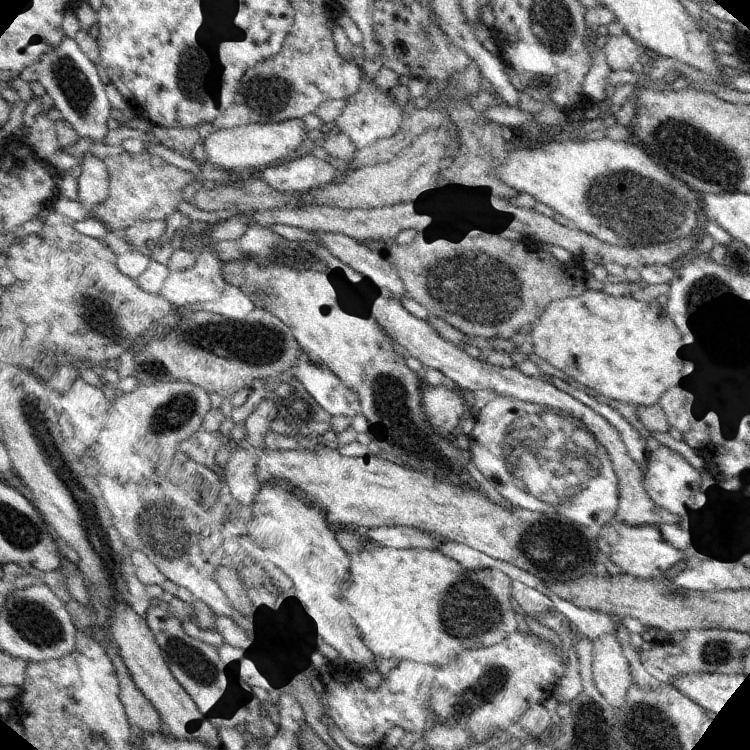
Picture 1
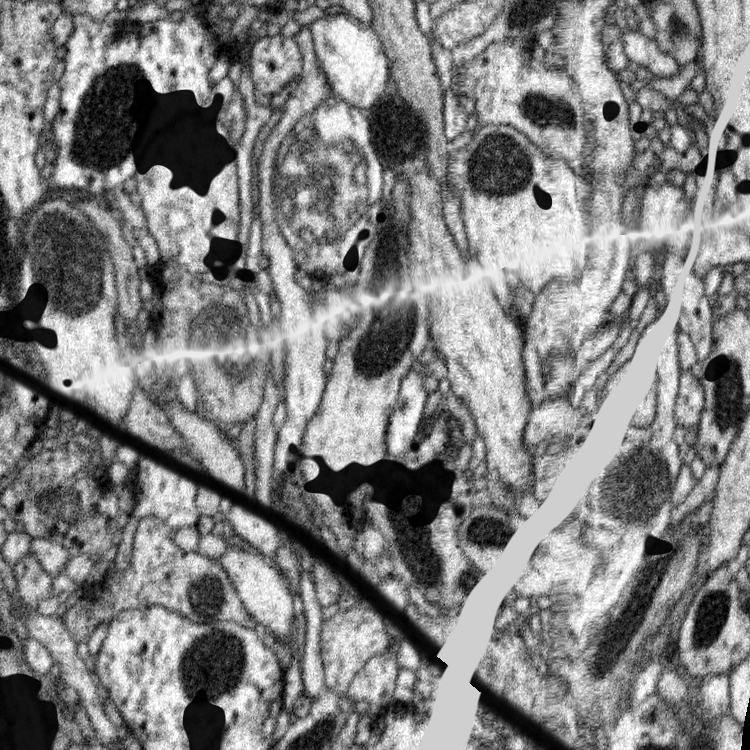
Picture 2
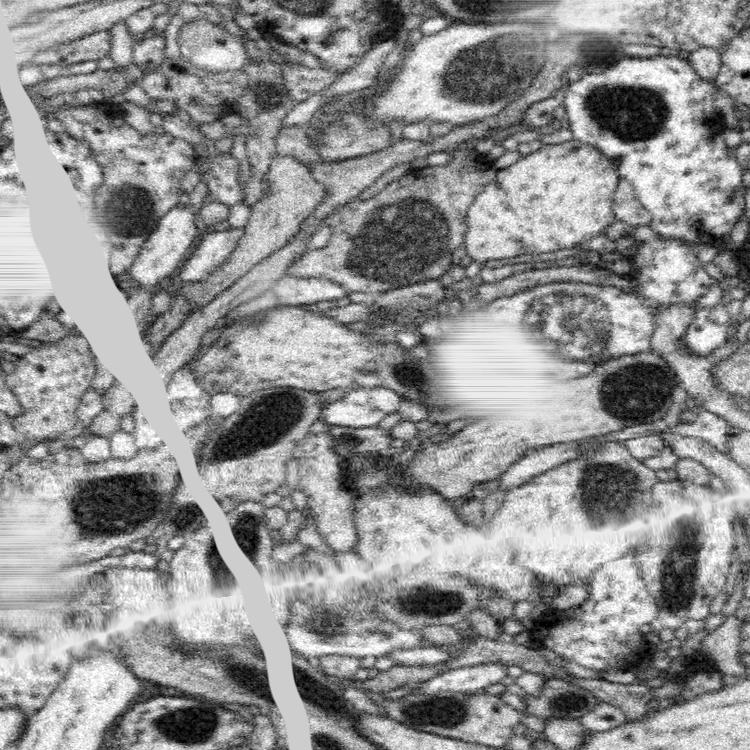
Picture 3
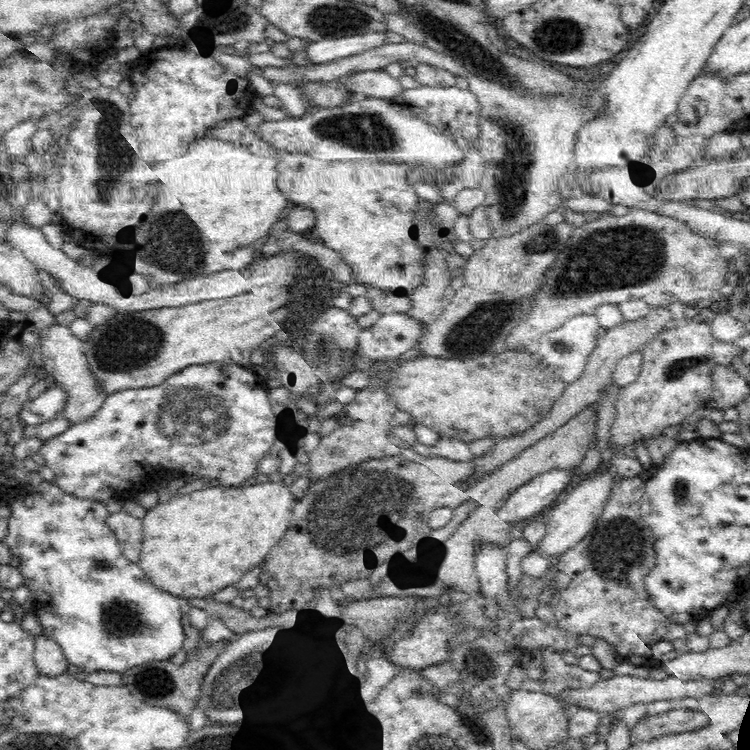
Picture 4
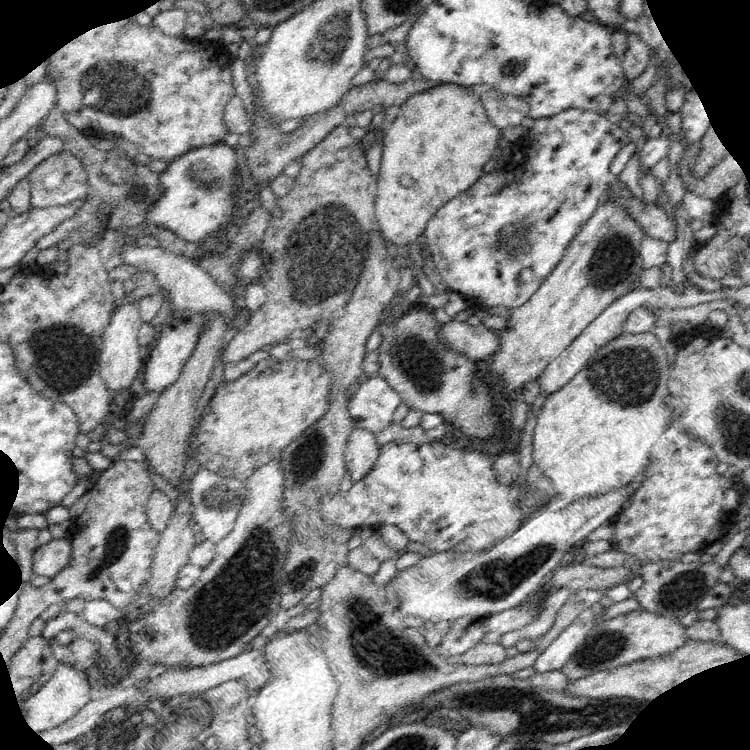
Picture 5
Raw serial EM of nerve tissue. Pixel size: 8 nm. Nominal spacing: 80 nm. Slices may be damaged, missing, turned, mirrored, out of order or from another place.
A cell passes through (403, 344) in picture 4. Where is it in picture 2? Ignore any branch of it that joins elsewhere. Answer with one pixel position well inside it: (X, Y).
(404, 423)

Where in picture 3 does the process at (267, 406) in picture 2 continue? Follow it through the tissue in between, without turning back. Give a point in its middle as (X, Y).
(291, 292)

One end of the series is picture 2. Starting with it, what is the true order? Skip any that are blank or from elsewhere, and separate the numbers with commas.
2, 1, 3, 4, 5

